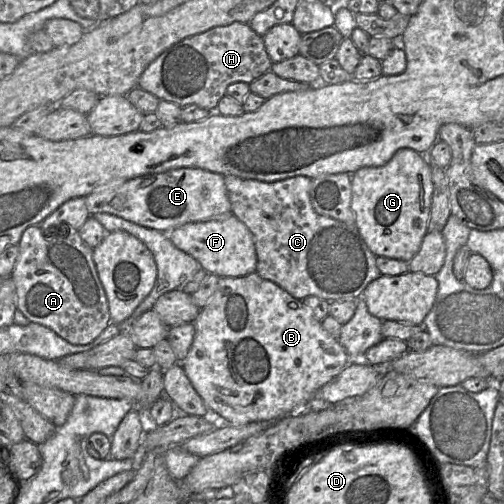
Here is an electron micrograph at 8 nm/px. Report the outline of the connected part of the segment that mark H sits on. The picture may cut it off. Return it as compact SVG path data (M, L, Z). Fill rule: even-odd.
M233 22L187 37L165 50L143 71L137 87L159 100L169 101L180 107L197 105L216 112L216 107L226 95L230 84L250 84L269 71L272 63L263 38L248 23Z

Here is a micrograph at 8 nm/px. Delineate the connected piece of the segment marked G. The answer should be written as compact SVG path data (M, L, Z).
M402 148L385 165L363 167L351 175L355 226L376 256L409 262L419 251L430 220L434 191L431 165L426 155Z

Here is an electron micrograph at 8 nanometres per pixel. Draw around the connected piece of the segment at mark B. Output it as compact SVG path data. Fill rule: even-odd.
M255 272L242 277L220 278L214 295L207 305L200 310L193 324L195 336L192 346L187 357L178 363L181 363L192 386L208 407L210 416L223 424L243 425L252 422L275 422L291 413L297 413L298 410L311 402L324 385L337 377L352 361L339 340L326 332L322 322L304 305L303 300L294 298L280 286L270 280L263 279Z

